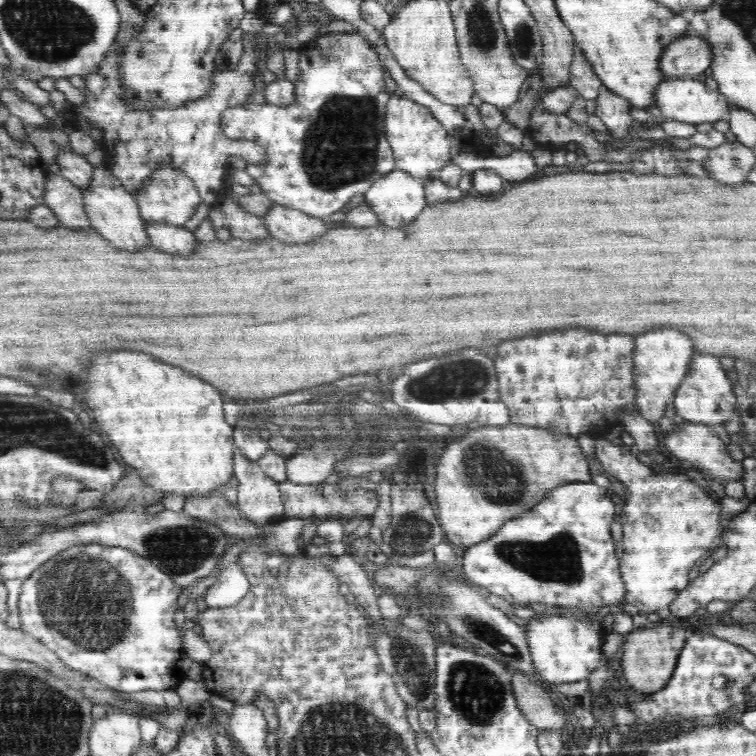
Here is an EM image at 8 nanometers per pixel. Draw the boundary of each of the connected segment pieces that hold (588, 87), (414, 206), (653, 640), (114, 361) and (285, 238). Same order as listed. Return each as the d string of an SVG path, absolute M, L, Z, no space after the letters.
M575 46L573 50L573 62L570 69L570 82L568 85L574 87L581 98L595 100L600 97L604 90L603 83L578 46Z
M394 169L365 192L365 204L378 215L380 223L390 228L402 228L429 206L423 183L405 170Z
M658 624L656 628L634 629L628 633L623 644L621 666L624 684L645 695L660 692L674 674L679 654L689 631L674 628L670 624Z
M112 352L112 354L102 354L100 358L96 358L92 362L92 368L90 368L90 388L86 390L86 403L91 415L94 416L96 424L101 431L110 438L110 442L116 446L116 450L119 452L119 456L122 459L122 464L126 465L127 468L137 470L140 478L144 481L144 484L151 486L155 490L161 490L165 495L167 494L180 494L184 498L190 498L190 496L196 496L196 494L210 494L210 492L222 493L224 489L222 486L228 484L228 480L233 475L233 429L234 427L228 425L224 421L224 411L222 411L222 404L226 400L222 400L220 392L196 378L196 376L190 376L186 374L184 370L180 370L178 366L170 366L170 364L164 364L164 362L158 362L158 360L152 360L150 354L138 354L138 352Z
M281 205L272 206L262 219L272 239L288 244L315 241L328 230L322 218Z

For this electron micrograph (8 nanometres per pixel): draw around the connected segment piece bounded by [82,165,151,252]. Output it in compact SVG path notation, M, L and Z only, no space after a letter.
M103 165L95 167L92 180L85 189L82 189L82 195L91 228L116 248L134 252L151 246L146 231L147 222L140 216L136 200L110 169L104 168Z

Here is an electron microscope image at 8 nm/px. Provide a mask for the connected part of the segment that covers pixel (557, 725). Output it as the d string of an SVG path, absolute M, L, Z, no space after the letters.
M518 672L518 674L513 673L512 687L519 709L532 726L539 731L555 730L560 732L563 740L566 738L564 724L567 718L549 698L548 689L543 683Z

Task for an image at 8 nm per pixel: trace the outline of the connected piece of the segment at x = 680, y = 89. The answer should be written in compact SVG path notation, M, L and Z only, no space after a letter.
M694 77L668 79L662 82L654 92L654 103L656 103L657 119L672 119L692 125L727 121L731 110L726 98L718 90L710 90Z

